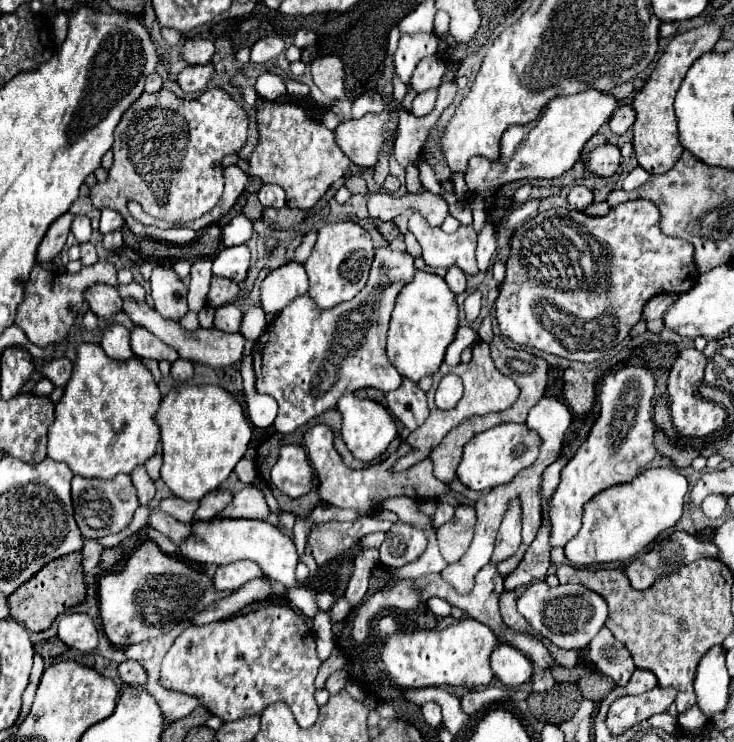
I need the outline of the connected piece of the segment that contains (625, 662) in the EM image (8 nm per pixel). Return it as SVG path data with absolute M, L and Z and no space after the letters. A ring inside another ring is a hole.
M606 626L594 636L588 648L592 662L604 676L610 676L618 686L626 686L630 682L630 676L636 670L632 654L612 636Z

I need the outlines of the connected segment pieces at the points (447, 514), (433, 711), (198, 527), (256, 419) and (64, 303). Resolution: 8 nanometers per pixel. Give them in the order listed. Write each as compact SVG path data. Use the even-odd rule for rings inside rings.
M438 502L438 508L436 508L434 516L432 516L434 528L442 526L444 522L448 522L452 516L454 516L454 506L452 504L444 504L444 502Z
M426 702L424 706L422 706L422 714L424 714L424 718L426 718L426 722L430 724L430 726L440 726L440 722L442 722L442 710L440 710L440 704L436 704L436 702Z
M214 518L208 522L194 522L192 536L180 546L180 554L192 562L206 562L206 564L228 564L238 560L252 560L256 562L262 572L270 580L278 580L286 586L288 600L291 606L304 612L304 616L314 618L316 608L328 610L334 604L334 594L305 589L296 584L295 570L298 564L298 552L290 536L282 534L276 526L266 520L230 520L230 518Z
M244 356L240 364L240 374L244 378L244 396L246 396L246 414L250 422L258 428L270 428L278 414L278 404L272 396L260 394L254 388L254 370L252 370L252 356Z
M98 260L94 266L84 266L76 274L68 272L54 273L42 266L36 266L36 272L32 272L32 280L28 282L24 300L18 306L18 314L14 324L28 336L28 340L36 346L48 346L52 342L68 340L68 334L80 314L80 308L84 304L84 294L94 284L109 284L118 288L121 297L131 297L139 303L146 302L144 288L131 282L128 285L120 285L116 280L116 268L108 260Z

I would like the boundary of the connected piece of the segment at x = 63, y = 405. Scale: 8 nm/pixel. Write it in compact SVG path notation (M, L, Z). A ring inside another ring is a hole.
M80 344L72 380L66 384L64 396L56 404L56 420L48 432L48 458L68 464L68 468L82 478L108 480L118 474L130 474L136 466L146 464L146 460L156 454L160 432L154 424L154 412L160 398L158 384L140 360L120 364L110 360L98 344Z

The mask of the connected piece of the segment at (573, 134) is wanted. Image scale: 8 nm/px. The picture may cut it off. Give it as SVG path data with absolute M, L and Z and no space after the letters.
M596 88L572 96L556 96L550 100L540 116L526 126L512 126L502 136L502 160L492 162L484 158L472 158L466 168L466 184L480 196L490 196L504 182L530 180L530 178L558 178L568 172L580 158L584 144L608 122L616 110L618 98Z

